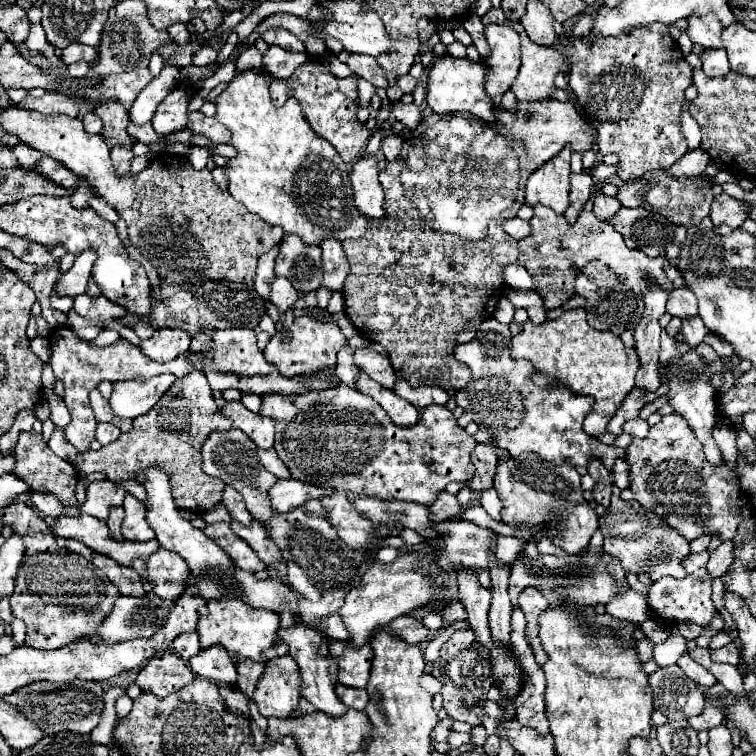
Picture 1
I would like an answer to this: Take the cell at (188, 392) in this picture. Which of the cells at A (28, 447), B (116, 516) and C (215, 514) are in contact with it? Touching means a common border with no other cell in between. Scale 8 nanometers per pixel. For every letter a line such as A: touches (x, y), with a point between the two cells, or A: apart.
A: touches (77, 472)
B: apart
C: touches (211, 508)

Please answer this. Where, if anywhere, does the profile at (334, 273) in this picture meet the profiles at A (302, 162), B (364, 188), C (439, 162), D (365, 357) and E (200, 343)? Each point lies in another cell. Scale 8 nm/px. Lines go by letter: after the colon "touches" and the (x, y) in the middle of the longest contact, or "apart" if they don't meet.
A: touches (331, 237)
B: apart
C: touches (348, 264)
D: apart
E: apart

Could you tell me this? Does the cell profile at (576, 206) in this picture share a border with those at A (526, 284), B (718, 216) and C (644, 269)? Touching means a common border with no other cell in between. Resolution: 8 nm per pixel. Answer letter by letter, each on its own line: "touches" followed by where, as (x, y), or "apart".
A: apart
B: apart
C: touches (575, 220)

